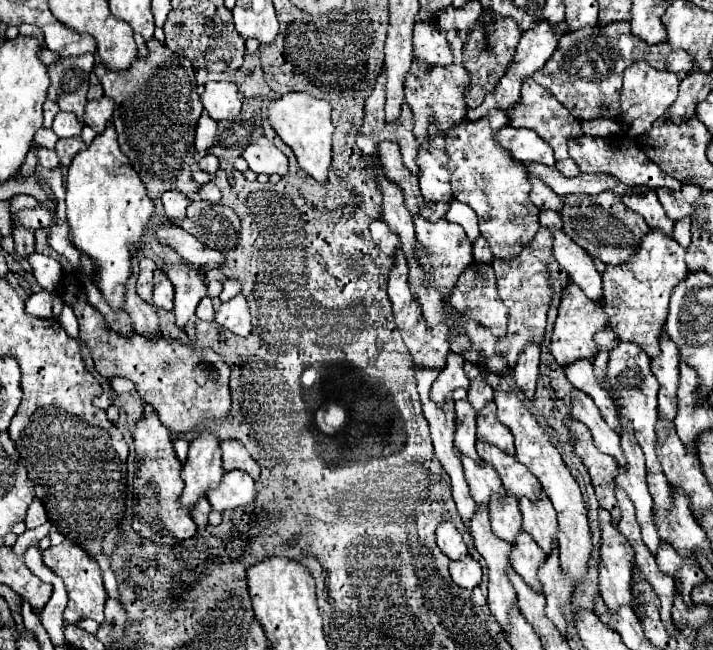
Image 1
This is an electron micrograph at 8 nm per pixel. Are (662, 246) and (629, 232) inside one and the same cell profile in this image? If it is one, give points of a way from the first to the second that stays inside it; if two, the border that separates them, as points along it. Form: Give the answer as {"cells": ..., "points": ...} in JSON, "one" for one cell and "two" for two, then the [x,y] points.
{"cells":"two","points":[[607,267],[619,266],[630,261],[631,257],[638,253],[641,241],[647,233],[651,232],[651,229]]}

